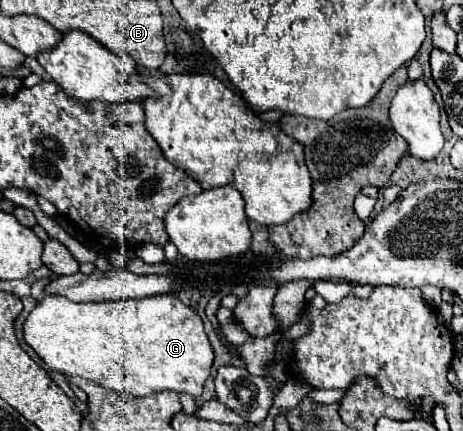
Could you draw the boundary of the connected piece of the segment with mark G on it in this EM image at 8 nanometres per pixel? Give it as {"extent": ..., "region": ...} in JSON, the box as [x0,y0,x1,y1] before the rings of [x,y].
{"extent":[23,294,213,398],"region":[[[47,294],[27,316],[23,334],[25,342],[45,360],[51,370],[93,380],[105,388],[125,394],[155,394],[163,390],[175,390],[197,398],[203,392],[203,384],[209,378],[213,364],[213,350],[203,332],[201,318],[193,308],[185,306],[173,294],[109,302],[73,302],[61,294]]]}

